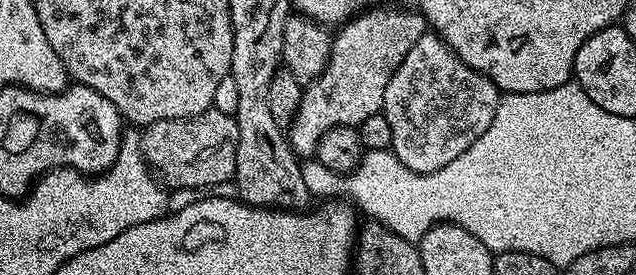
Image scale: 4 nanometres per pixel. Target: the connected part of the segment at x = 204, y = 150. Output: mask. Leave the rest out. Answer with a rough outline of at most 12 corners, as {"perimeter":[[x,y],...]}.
{"perimeter":[[209,110],[142,132],[143,158],[168,188],[235,174],[235,116]]}

